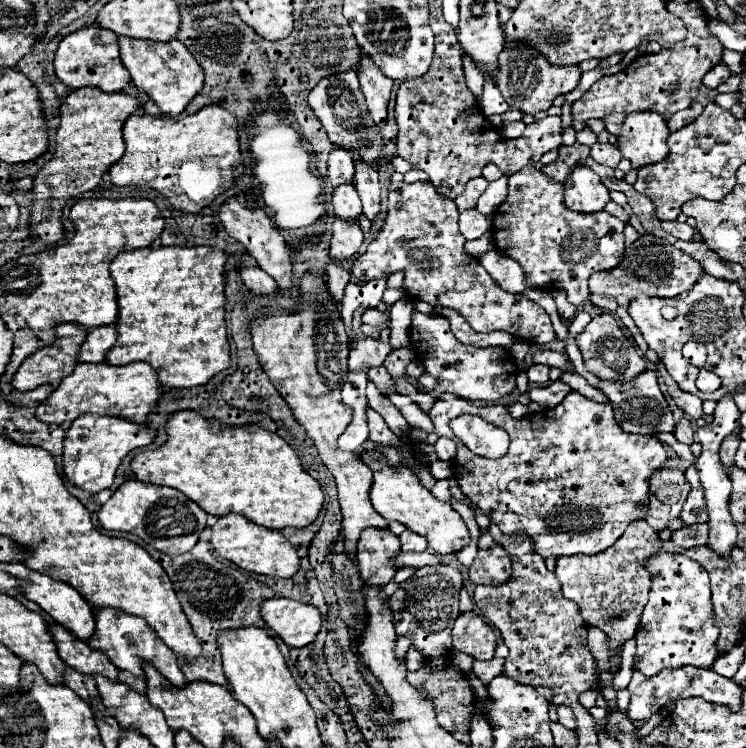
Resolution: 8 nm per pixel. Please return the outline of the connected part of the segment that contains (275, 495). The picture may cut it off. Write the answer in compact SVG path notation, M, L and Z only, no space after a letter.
M176 413L172 421L168 421L168 441L156 451L140 451L132 461L132 471L136 479L154 485L168 485L182 491L194 503L198 503L208 515L228 515L242 513L252 523L280 531L284 527L304 529L312 525L322 509L324 493L314 477L310 477L292 447L278 437L276 433L268 433L258 425L246 427L230 427L216 419L204 419L198 413Z

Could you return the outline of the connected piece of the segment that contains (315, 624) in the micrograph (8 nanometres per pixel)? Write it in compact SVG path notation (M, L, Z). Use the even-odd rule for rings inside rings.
M284 597L264 601L260 613L288 647L306 647L316 639L322 625L320 611L314 605Z

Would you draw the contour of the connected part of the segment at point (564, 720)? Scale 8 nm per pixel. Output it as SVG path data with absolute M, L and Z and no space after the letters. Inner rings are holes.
M560 705L560 707L558 707L558 717L560 717L560 723L566 725L566 729L570 729L570 731L576 731L576 729L578 729L578 725L576 725L576 715L574 715L574 711L572 711L570 707Z

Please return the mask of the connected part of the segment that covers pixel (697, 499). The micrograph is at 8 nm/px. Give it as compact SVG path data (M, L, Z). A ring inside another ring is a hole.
M690 467L686 475L688 475L688 481L692 485L692 491L690 491L683 505L680 517L686 521L686 525L698 523L698 521L708 523L708 511L706 511L706 503L704 503L704 493L702 491L702 485L698 483L698 477L694 473L694 467Z

